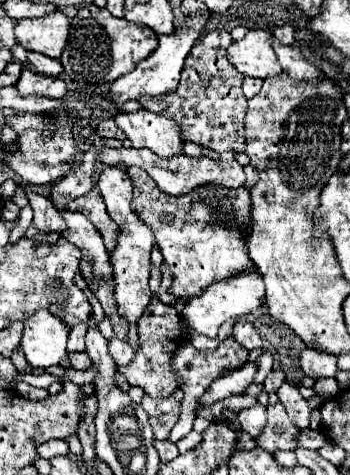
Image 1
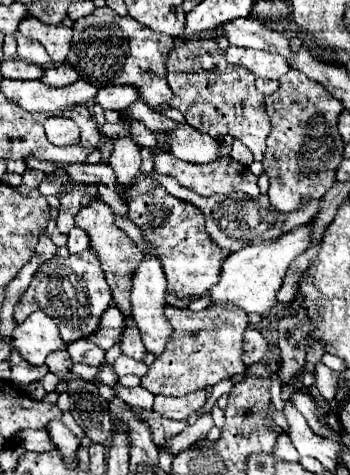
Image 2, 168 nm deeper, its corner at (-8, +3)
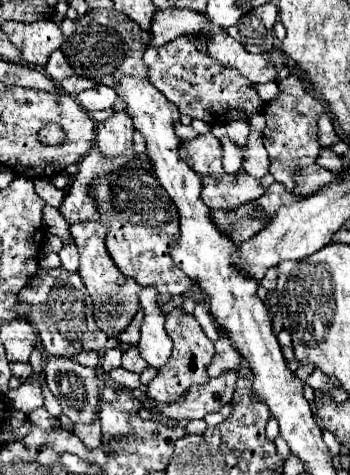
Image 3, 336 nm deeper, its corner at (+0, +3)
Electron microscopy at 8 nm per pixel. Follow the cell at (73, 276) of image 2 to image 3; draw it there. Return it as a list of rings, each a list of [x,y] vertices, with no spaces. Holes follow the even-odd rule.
[[[42,268],[38,276],[32,280],[32,284],[20,292],[20,302],[30,304],[28,316],[38,326],[42,346],[48,354],[70,358],[82,350],[106,352],[110,348],[120,346],[116,338],[108,338],[96,326],[96,320],[92,316],[92,298],[88,296],[88,290],[84,288],[78,274],[66,272],[64,268],[54,268],[54,270]]]

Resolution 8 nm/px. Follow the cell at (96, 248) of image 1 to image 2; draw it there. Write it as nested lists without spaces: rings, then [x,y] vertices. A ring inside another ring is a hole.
[[[124,316],[124,320],[126,320],[126,328],[124,328],[124,336],[122,336],[122,352],[136,358],[136,360],[142,360],[146,354],[146,348],[144,348],[144,342],[140,338],[140,332],[134,324],[134,318]]]

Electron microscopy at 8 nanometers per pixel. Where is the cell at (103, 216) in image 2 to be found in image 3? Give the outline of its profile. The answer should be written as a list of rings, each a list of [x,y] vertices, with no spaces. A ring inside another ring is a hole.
[[[78,222],[78,224],[72,224],[70,230],[72,230],[72,238],[80,252],[80,272],[78,274],[92,296],[96,324],[104,334],[114,338],[128,328],[128,324],[140,310],[140,304],[138,304],[140,286],[136,284],[136,280],[120,276],[120,270],[116,268],[116,264],[112,262],[112,258],[106,252],[106,246],[104,246],[106,232],[100,222],[84,222],[84,224]]]

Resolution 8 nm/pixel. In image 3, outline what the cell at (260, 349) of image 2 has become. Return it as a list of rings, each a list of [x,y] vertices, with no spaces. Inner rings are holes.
[[[220,336],[214,342],[214,348],[216,348],[216,354],[212,358],[212,364],[208,366],[208,374],[212,378],[220,376],[222,370],[236,370],[240,366],[242,356],[236,352],[236,348],[232,346],[232,342],[226,336]]]

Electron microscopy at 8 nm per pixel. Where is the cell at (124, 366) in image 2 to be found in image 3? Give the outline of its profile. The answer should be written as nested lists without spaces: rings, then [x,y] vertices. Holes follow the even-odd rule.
[[[124,368],[112,370],[112,372],[110,372],[110,378],[112,378],[116,384],[120,384],[120,386],[124,386],[124,388],[128,388],[128,390],[138,390],[140,384],[142,384],[138,374],[128,372],[128,370],[124,370]]]

